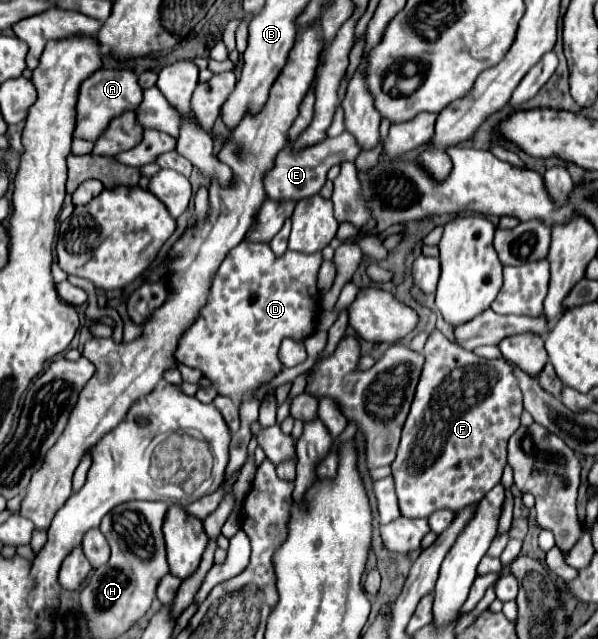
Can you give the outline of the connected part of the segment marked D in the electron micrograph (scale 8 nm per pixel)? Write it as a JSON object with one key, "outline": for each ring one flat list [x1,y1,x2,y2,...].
{"outline":[[242,241,234,247,224,263,220,265,208,305,200,311,196,323,184,333,178,343,176,359,182,365,200,369,204,377,208,377,214,389,242,405,250,399,256,399,256,391,270,383,282,369,282,361,278,357,280,343,284,337,290,337,298,343,304,343,318,327,320,317,320,291,318,291,318,269,322,265,322,253,304,255,296,251,286,251,282,257,276,257,268,243,248,243]]}

